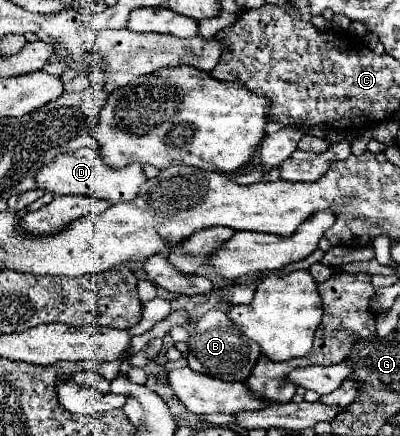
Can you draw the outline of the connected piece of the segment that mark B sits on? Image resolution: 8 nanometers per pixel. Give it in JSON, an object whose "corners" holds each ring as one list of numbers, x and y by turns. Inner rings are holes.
{"corners":[[211,310,207,314,203,314,203,318,191,326,191,336,187,340,187,346,189,346,189,358,187,358,187,364,193,372,199,372,199,374,207,374,207,376,213,376,213,378,219,378,219,380,227,380,227,382,233,382,233,380,241,380,245,382,251,374,251,370,255,368,257,364,257,358,263,354,261,352,261,346,247,338,233,320,229,320,227,312,221,312,221,310]]}

